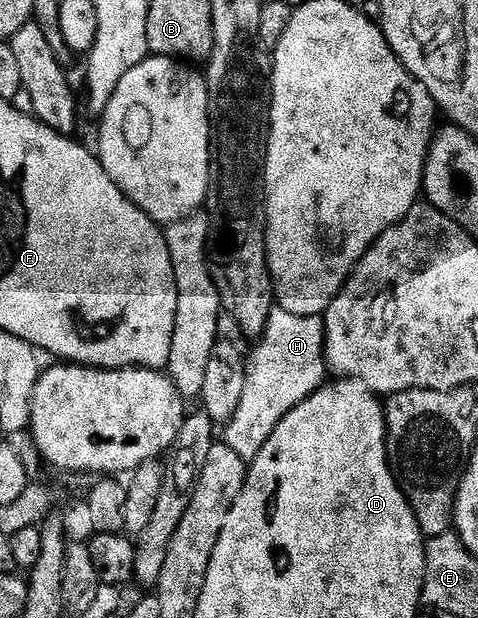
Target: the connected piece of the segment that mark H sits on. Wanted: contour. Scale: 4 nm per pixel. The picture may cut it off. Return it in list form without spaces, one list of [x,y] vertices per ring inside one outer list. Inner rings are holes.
[[[278,306],[272,308],[263,335],[254,341],[255,348],[246,357],[245,394],[237,414],[225,425],[225,443],[248,462],[261,454],[261,446],[269,442],[269,434],[301,402],[323,387],[329,376],[327,367],[327,331],[323,316],[289,314]]]

